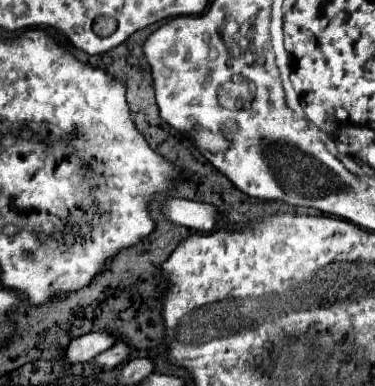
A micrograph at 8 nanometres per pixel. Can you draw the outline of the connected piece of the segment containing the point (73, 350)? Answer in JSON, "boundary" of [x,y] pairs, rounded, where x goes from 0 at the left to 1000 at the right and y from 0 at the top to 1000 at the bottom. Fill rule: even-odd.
{"boundary":[[[237,860],[227,870],[211,870],[200,881],[184,886],[173,917],[168,917],[168,938],[179,943],[211,943],[211,938],[243,938],[259,917],[269,917],[280,902],[291,902],[301,891],[301,870],[275,865],[275,860]]]}

